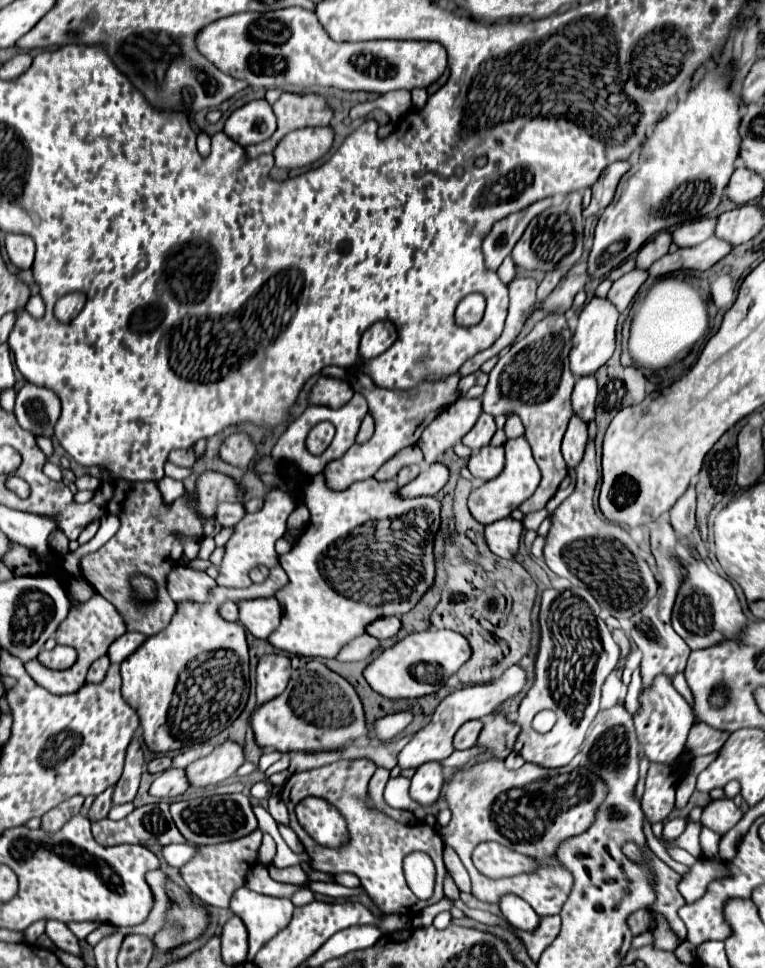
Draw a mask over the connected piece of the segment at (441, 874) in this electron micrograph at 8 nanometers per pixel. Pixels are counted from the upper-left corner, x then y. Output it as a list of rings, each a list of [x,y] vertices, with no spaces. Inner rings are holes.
[[[367,758],[340,759],[336,763],[330,763],[330,765],[312,769],[312,771],[294,773],[288,779],[288,783],[282,787],[282,801],[286,803],[288,813],[290,813],[290,827],[294,829],[294,833],[298,835],[298,839],[302,841],[302,845],[310,857],[310,869],[322,871],[322,873],[332,873],[332,875],[354,873],[360,877],[362,887],[374,899],[374,903],[382,909],[382,913],[400,913],[400,915],[412,917],[412,915],[418,915],[426,905],[432,905],[444,896],[443,882],[446,875],[443,861],[444,843],[434,827],[396,823],[396,821],[388,819],[386,815],[378,813],[370,803],[366,803],[366,787],[368,788],[368,782],[376,768],[374,762]],[[308,795],[324,797],[326,801],[336,805],[340,809],[340,813],[346,817],[348,831],[350,831],[350,841],[346,847],[326,849],[326,847],[318,845],[316,841],[312,841],[306,835],[306,831],[298,825],[298,821],[294,817],[294,805]],[[414,851],[422,851],[422,853],[430,855],[436,865],[436,887],[434,887],[434,895],[428,901],[420,901],[410,891],[404,871],[402,871],[404,857]]]

